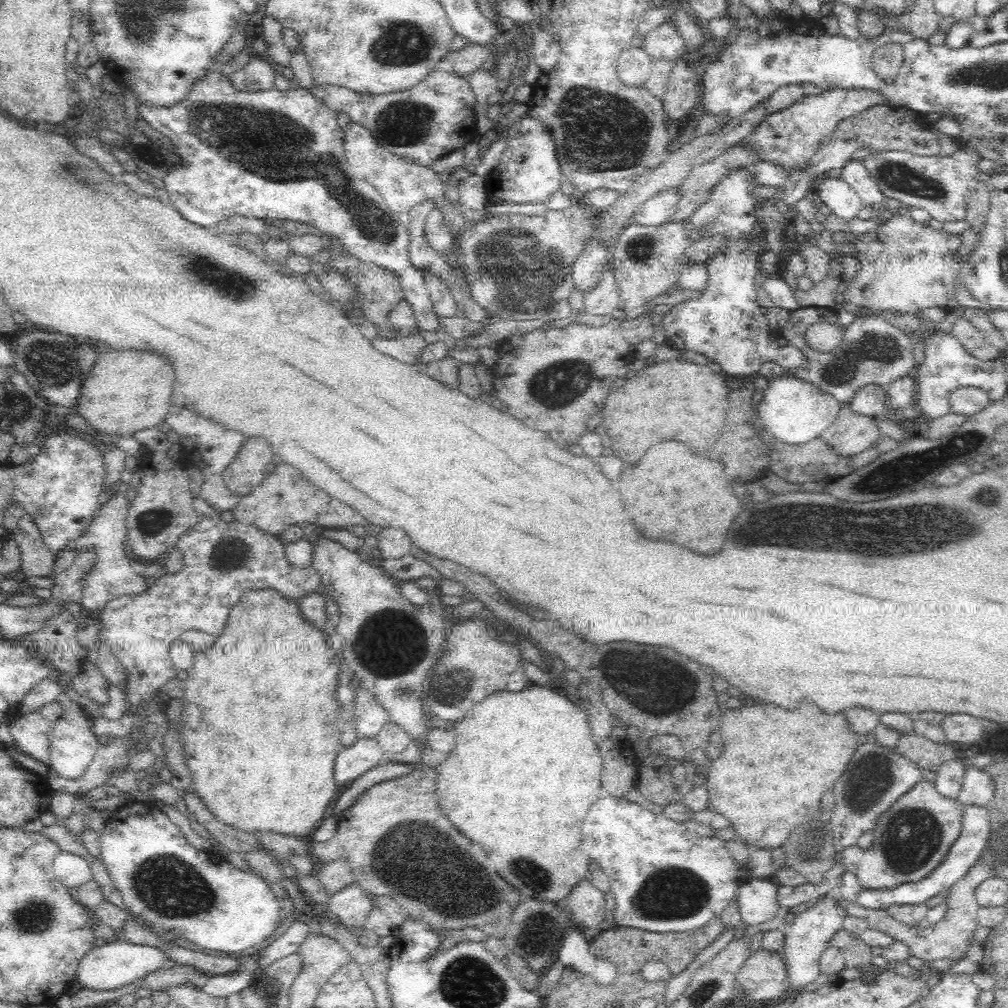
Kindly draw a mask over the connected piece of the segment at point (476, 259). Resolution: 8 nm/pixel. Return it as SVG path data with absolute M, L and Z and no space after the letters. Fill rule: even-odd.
M575 199L565 210L547 211L541 216L521 213L495 214L482 222L470 224L456 238L458 254L462 256L466 275L464 283L480 307L504 319L525 321L546 319L547 314L560 300L569 298L574 280L571 278L573 265L584 250L586 238L592 234L592 212Z

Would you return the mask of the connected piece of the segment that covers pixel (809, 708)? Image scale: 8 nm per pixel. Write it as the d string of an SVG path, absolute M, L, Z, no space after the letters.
M802 700L794 712L778 706L744 706L722 716L718 731L722 736L724 752L710 762L703 775L709 792L709 808L722 813L737 832L737 840L753 849L783 846L790 832L810 823L820 808L820 798L844 774L848 762L859 748L858 735L850 730L844 714L822 714L810 700Z

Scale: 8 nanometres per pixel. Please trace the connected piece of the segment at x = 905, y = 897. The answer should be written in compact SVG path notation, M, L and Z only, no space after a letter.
M965 805L960 836L950 849L947 859L944 860L943 864L938 866L931 875L928 875L920 882L898 885L894 887L894 890L890 891L863 889L860 892L859 898L856 898L856 903L866 908L886 909L888 906L894 906L894 904L924 903L926 900L934 898L934 896L945 894L945 892L953 886L952 884L954 884L956 880L960 880L960 876L964 876L964 874L968 872L968 868L978 860L978 856L980 856L980 852L984 850L988 836L990 836L991 826L989 824L990 819L987 805Z

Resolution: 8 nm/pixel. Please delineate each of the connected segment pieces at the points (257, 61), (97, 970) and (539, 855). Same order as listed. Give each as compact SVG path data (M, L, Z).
M256 56L241 69L229 76L234 88L242 92L269 91L275 88L277 77L274 65L264 56Z
M125 940L106 943L105 946L94 947L78 967L76 979L85 987L92 990L114 990L126 984L134 983L148 972L158 970L168 962L169 956L155 946L132 944Z
M533 683L520 692L492 692L457 721L456 748L436 767L436 794L442 812L462 834L486 850L498 875L522 892L521 900L535 898L563 904L576 884L588 876L590 860L580 852L580 828L590 806L600 796L604 770L602 754L592 740L592 732L601 741L607 740L616 724L605 708L599 706L591 712L584 711L555 690Z

